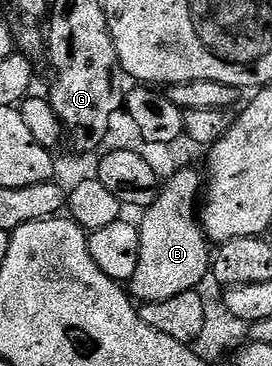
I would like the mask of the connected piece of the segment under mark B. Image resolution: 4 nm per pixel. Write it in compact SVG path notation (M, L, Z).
M183 168L171 177L159 189L157 202L142 213L143 220L138 221L139 237L141 238L141 258L137 258L137 274L129 282L129 292L136 301L166 302L168 298L177 298L177 294L194 292L203 279L208 279L213 259L213 248L201 223L201 193L205 188L205 180L195 168Z

